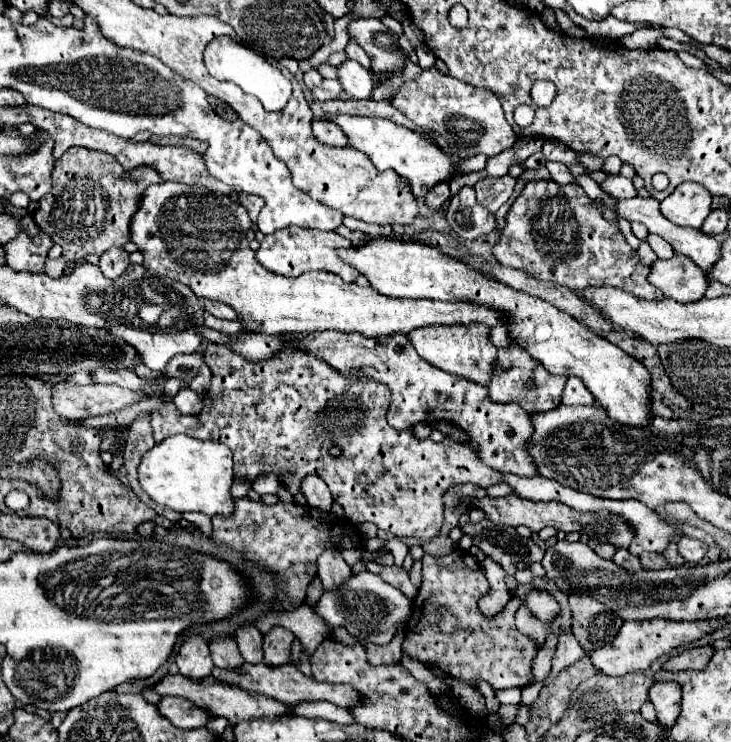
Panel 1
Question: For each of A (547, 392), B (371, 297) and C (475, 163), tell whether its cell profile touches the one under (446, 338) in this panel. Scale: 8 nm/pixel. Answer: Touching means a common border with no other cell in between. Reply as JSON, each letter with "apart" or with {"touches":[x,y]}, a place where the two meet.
{"A":{"touches":[492,367]},"B":{"touches":[449,325]},"C":"apart"}

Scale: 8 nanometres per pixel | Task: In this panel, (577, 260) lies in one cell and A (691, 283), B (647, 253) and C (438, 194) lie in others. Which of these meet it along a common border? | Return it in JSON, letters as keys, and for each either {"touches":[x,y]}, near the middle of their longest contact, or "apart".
{"A":{"touches":[653,283]},"B":{"touches":[640,260]},"C":"apart"}

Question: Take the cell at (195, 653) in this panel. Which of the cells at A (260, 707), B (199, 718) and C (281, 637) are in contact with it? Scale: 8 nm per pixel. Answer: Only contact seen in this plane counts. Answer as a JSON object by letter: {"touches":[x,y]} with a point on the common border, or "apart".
{"A":{"touches":[193,678]},"B":"apart","C":"apart"}

